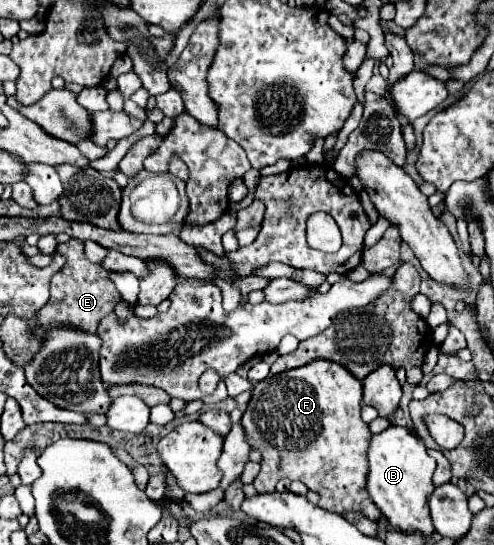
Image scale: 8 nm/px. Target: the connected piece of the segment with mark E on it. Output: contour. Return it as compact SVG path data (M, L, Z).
M70 238L64 244L58 244L56 254L66 258L66 264L60 272L54 274L52 286L50 286L50 300L46 306L38 312L38 320L44 326L52 324L74 324L78 328L84 328L88 332L96 332L98 322L108 316L116 308L116 304L122 302L120 292L116 292L116 286L108 280L108 272L100 264L92 264L82 250L82 242L76 238Z

